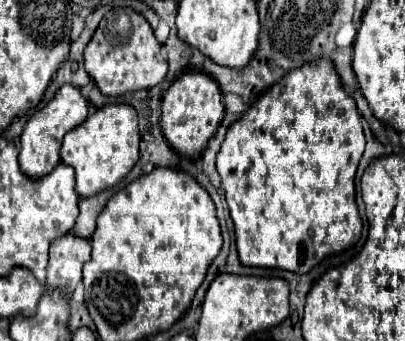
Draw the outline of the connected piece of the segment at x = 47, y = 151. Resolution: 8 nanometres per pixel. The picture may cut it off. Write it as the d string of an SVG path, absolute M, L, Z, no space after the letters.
M63 84L63 88L59 88L55 98L51 102L47 102L47 106L43 110L39 110L25 124L23 134L19 138L19 144L21 144L19 166L29 178L41 178L41 176L49 174L59 164L59 148L61 148L63 136L87 118L87 110L89 110L89 104L81 96L81 90L71 84Z

